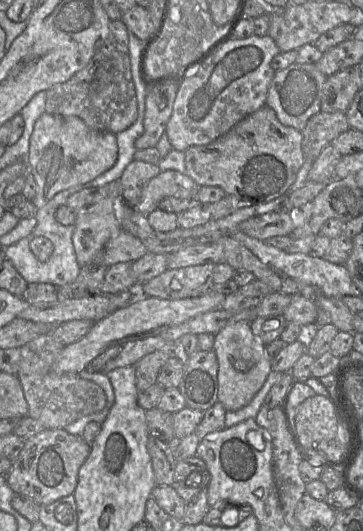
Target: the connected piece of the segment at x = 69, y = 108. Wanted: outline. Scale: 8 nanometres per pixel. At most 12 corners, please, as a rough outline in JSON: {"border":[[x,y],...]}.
{"border":[[111,20],[45,112],[118,134],[137,119],[128,28]]}

